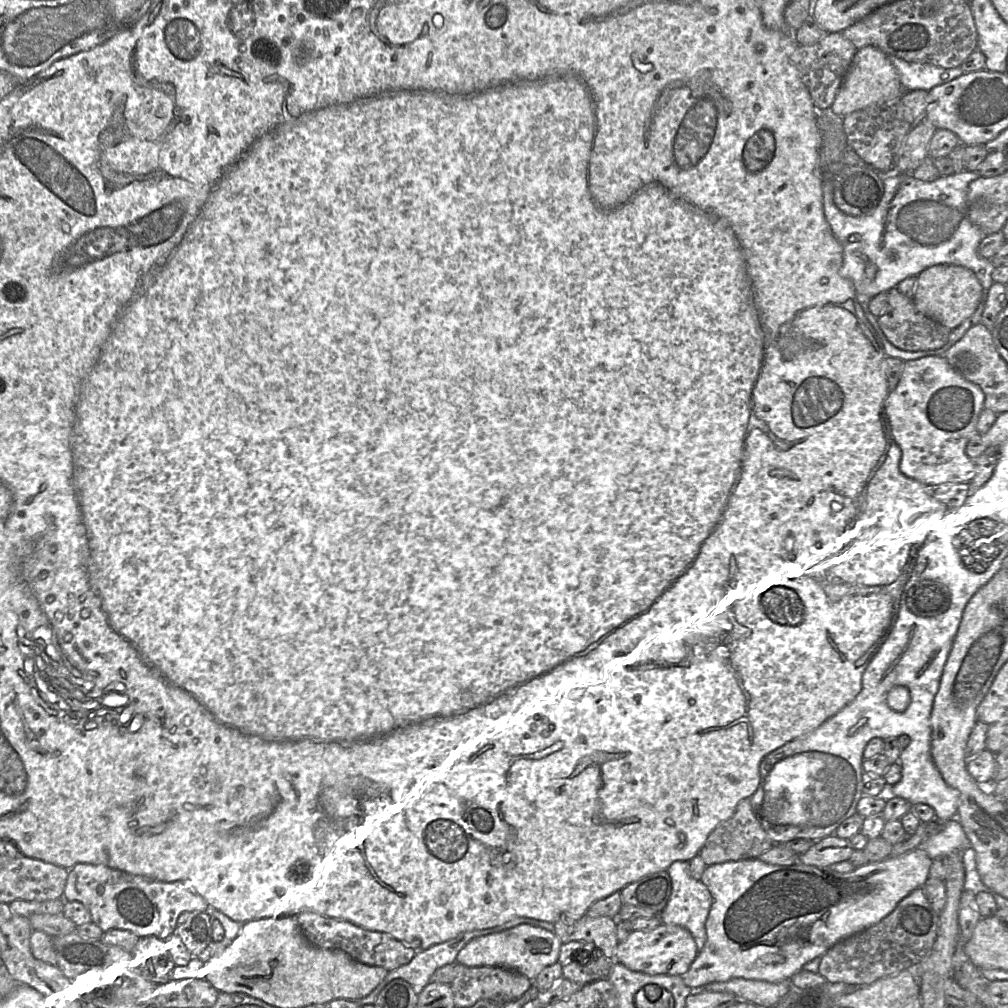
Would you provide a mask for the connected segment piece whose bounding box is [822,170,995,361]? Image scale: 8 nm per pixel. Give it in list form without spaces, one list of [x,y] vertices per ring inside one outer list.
[[[964,170],[927,182],[913,177],[911,173],[897,173],[883,179],[883,197],[872,213],[853,216],[837,208],[833,200],[832,174],[824,176],[823,211],[834,236],[843,246],[842,275],[851,280],[857,294],[865,299],[867,304],[875,295],[889,291],[907,277],[918,276],[925,269],[938,264],[966,267],[975,274],[982,286],[982,298],[974,313],[951,330],[947,343],[935,350],[905,351],[895,347],[880,330],[876,317],[866,309],[865,316],[887,356],[903,361],[929,356],[944,357],[945,352],[967,332],[967,329],[981,323],[987,293],[994,283],[992,272],[995,267],[990,259],[977,253],[985,235],[968,217],[968,186],[979,177],[981,176],[977,171]]]

